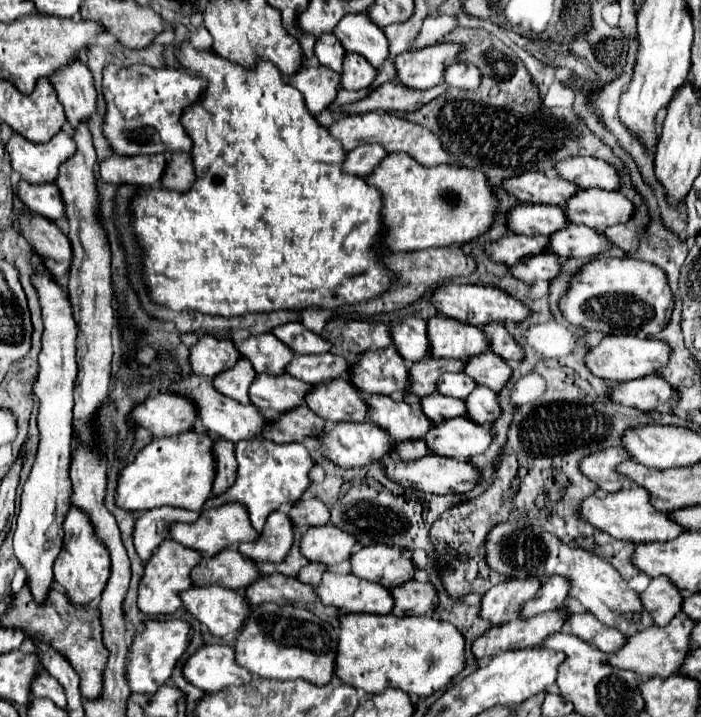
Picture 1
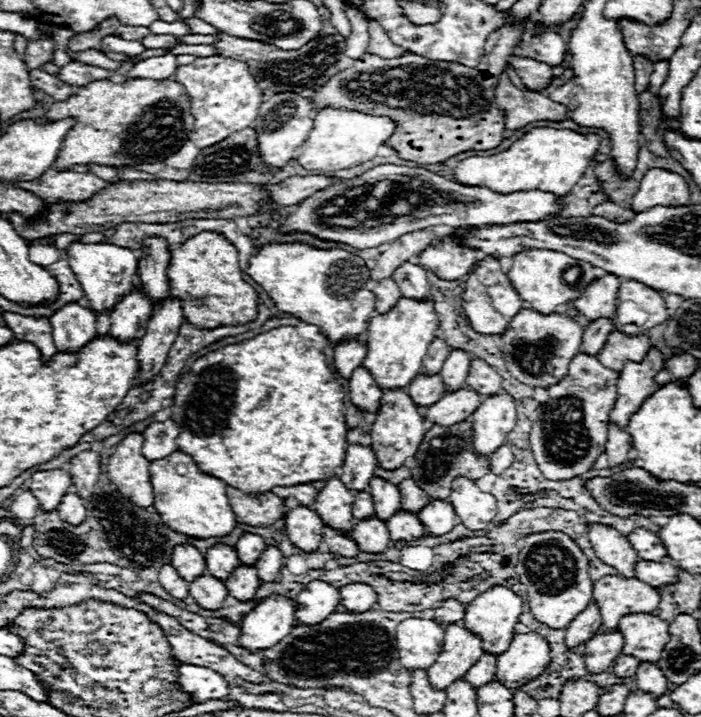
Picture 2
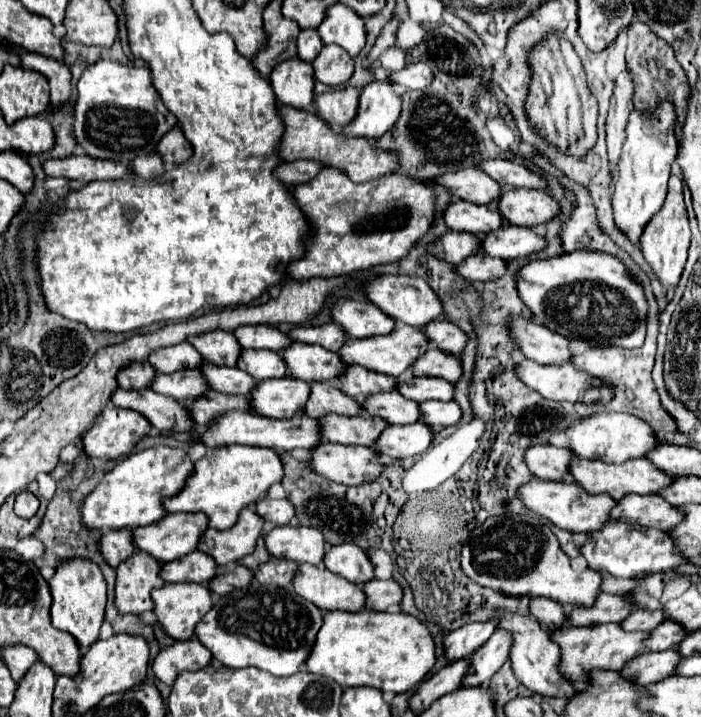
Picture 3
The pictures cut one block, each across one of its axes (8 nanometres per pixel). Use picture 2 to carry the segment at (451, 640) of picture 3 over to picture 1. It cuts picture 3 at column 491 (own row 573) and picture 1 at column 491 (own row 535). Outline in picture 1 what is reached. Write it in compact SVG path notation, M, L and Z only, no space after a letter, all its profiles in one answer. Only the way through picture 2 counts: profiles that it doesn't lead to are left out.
M542 576L530 578L508 578L502 584L496 584L482 596L482 618L492 624L510 622L520 616L524 602L534 598L542 584Z

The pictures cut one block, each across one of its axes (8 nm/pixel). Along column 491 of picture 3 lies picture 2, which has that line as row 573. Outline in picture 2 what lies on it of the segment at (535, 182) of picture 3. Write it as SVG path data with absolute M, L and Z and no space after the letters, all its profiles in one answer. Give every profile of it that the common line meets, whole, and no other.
M166 564L166 568L162 568L162 572L160 572L160 576L158 576L158 584L160 584L170 596L174 596L176 600L186 600L186 598L188 598L188 582L182 580L182 578L178 576L178 572L176 572L170 564Z

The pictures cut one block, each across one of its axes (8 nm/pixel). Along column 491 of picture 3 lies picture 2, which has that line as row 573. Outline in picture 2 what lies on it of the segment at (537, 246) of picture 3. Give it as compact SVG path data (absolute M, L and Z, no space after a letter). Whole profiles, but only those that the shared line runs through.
M238 566L224 584L228 588L228 596L236 598L238 602L248 602L254 598L260 580L256 576L254 566Z

